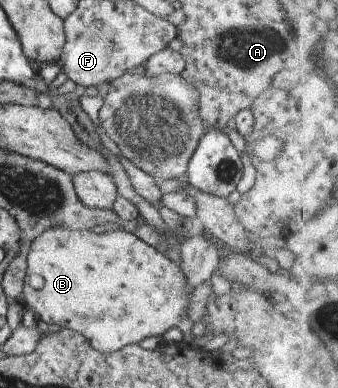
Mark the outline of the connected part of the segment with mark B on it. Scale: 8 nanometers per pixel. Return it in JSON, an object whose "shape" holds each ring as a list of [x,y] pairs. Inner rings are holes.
{"shape":[[[54,227],[54,229],[46,230],[42,232],[38,237],[34,237],[34,241],[30,243],[30,249],[26,254],[26,275],[22,284],[22,295],[19,299],[19,303],[24,309],[32,309],[36,315],[36,319],[43,327],[47,328],[70,328],[75,332],[80,333],[82,337],[86,338],[86,341],[100,353],[110,353],[124,347],[128,344],[137,344],[146,337],[159,337],[163,333],[171,328],[180,329],[183,333],[188,329],[191,329],[192,324],[188,319],[186,310],[187,304],[190,300],[190,294],[193,289],[186,287],[186,279],[182,275],[179,266],[171,259],[165,257],[156,248],[142,243],[138,237],[136,237],[132,230],[113,230],[105,233],[94,233],[90,231],[70,231],[63,227]]]}

